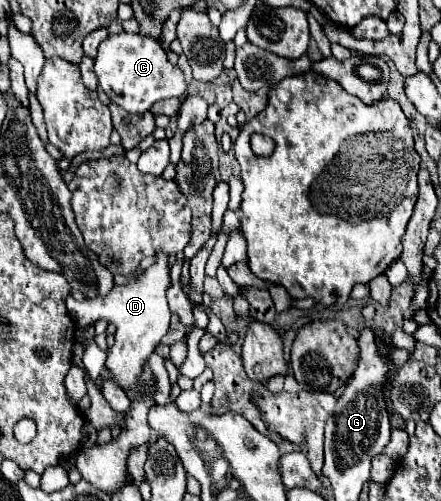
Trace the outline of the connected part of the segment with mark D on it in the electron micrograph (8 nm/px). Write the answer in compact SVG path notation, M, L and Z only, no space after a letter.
M157 255L157 261L153 267L149 267L143 275L139 275L133 283L127 285L115 285L111 295L103 299L91 299L91 301L75 301L71 295L67 297L67 309L76 327L84 328L94 324L99 319L111 321L117 327L115 333L115 345L107 351L105 367L111 373L111 379L125 391L137 391L143 367L147 365L149 357L153 355L155 347L163 339L163 335L169 329L169 317L171 311L167 307L165 291L171 285L169 271L167 271L167 255Z

